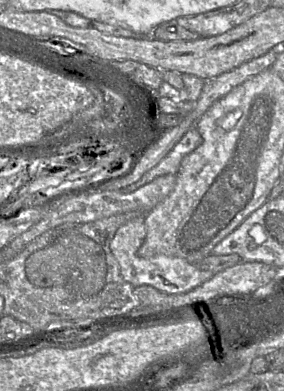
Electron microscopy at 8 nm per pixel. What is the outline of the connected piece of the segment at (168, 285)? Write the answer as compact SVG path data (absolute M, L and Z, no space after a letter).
M135 217L132 220L120 226L110 242L110 249L119 263L120 271L123 278L127 282L132 284L134 287L142 285L150 285L158 289L159 291L169 295L180 294L192 290L193 288L211 279L213 275L216 274L212 273L211 271L201 270L195 264L190 263L181 257L164 255L164 254L154 255L152 257L140 257L138 255L138 249L142 245L145 237L146 237L146 227L144 222L144 217Z

